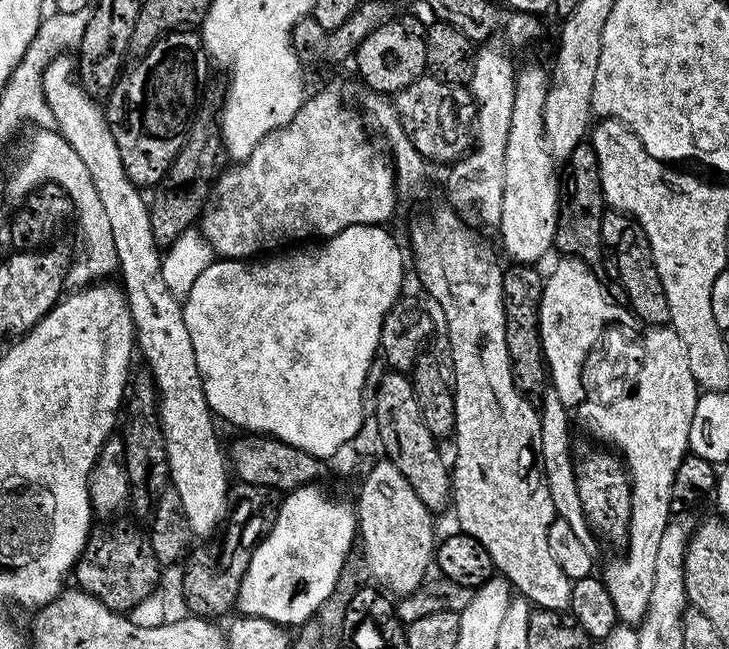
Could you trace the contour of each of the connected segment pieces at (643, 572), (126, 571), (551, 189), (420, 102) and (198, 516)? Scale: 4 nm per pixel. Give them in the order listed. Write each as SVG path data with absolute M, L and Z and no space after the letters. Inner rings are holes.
M671 326L653 327L648 334L648 364L644 364L644 380L639 380L638 386L640 392L636 392L636 400L628 400L628 404L616 404L616 408L592 408L592 412L588 412L588 408L578 409L579 419L588 423L589 430L600 439L597 441L611 446L619 453L632 478L632 513L626 547L623 549L624 556L605 566L602 579L610 590L610 598L614 598L617 621L633 626L643 620L650 600L650 590L654 590L654 561L658 555L662 530L666 530L672 512L674 474L684 457L689 455L690 418L694 418L698 395L698 385L694 374L690 374L690 361L686 359L686 345Z
M112 528L109 532L93 531L89 535L88 543L84 546L84 555L76 561L74 569L75 583L86 594L98 598L98 602L105 604L111 612L128 614L147 596L157 591L156 583L160 580L162 565L158 558L154 558L154 550L150 546L147 535L136 528Z
M520 68L516 74L514 90L514 110L510 114L510 138L506 138L506 178L502 190L502 214L498 231L504 248L518 264L535 265L553 247L556 239L556 218L560 215L562 196L558 191L558 172L552 169L554 159L544 141L543 103L549 81L549 69Z
M425 74L395 93L394 103L398 118L406 130L406 138L414 142L414 150L418 150L425 161L451 165L473 143L476 105L467 87L456 87Z
M68 54L55 56L50 66L46 66L42 90L50 106L55 131L66 138L78 158L82 158L86 170L90 170L94 190L98 190L98 198L102 198L102 206L106 206L110 230L114 234L118 280L123 287L132 319L134 344L139 355L140 352L144 355L148 363L147 371L156 383L170 484L178 490L178 498L182 498L182 510L186 514L186 522L190 522L193 537L208 538L212 531L215 533L225 523L230 508L230 468L226 463L226 452L220 449L217 421L204 393L198 358L194 354L194 342L190 342L190 330L186 330L184 309L177 297L166 290L166 282L162 279L162 252L154 242L154 234L150 234L148 200L140 197L143 196L141 189L130 182L122 166L122 156L118 154L118 144L114 142L105 109L101 105L99 108L96 105L99 104L97 97L82 87L77 61L70 57Z

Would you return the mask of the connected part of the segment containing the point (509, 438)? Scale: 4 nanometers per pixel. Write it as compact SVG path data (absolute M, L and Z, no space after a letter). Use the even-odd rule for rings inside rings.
M443 206L444 208L436 208L433 210L429 216L420 216L416 220L416 225L412 228L412 256L410 252L410 260L416 263L416 276L420 279L420 284L424 287L423 291L427 293L427 295L433 296L436 301L442 305L442 310L446 314L446 326L448 327L448 341L450 342L450 346L452 347L452 374L454 377L454 391L456 397L454 398L454 406L456 407L456 431L454 433L454 441L456 440L456 461L451 461L450 464L450 475L452 478L452 495L450 497L450 504L451 507L454 509L456 507L456 520L458 523L459 531L465 532L466 534L470 534L470 538L478 538L478 542L482 542L482 546L486 546L486 554L490 554L490 558L492 559L492 567L495 569L499 575L503 576L505 580L508 581L509 585L519 595L523 596L525 600L528 601L529 604L535 606L536 608L549 608L550 610L554 610L555 612L567 609L568 603L570 602L570 590L572 589L572 581L568 580L566 574L562 572L562 569L556 562L554 562L553 555L550 554L549 543L547 542L547 528L550 526L553 519L557 517L556 515L556 507L554 506L554 502L550 498L550 490L548 489L548 483L546 482L546 478L544 477L544 469L540 462L540 455L542 454L542 434L540 433L540 413L538 411L537 405L535 403L531 404L530 401L527 400L526 397L520 396L520 392L516 389L516 380L512 377L512 371L514 371L514 365L512 363L512 356L508 352L508 347L506 346L506 314L504 313L504 299L502 298L502 282L504 281L504 268L502 264L499 264L496 261L496 256L494 253L491 252L490 249L487 248L486 245L483 244L482 241L479 240L478 237L475 236L474 233L471 232L470 229L467 228L466 225L460 221L461 213L457 211L457 209L451 206Z

